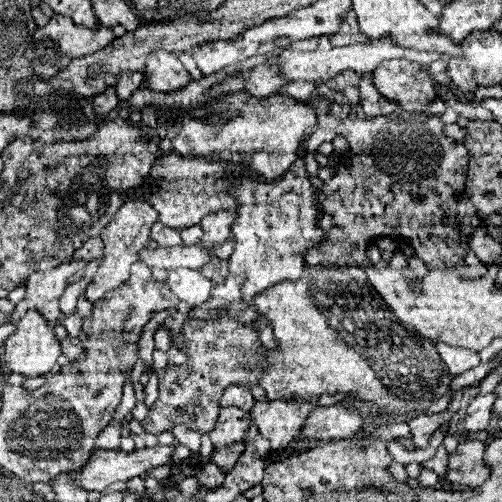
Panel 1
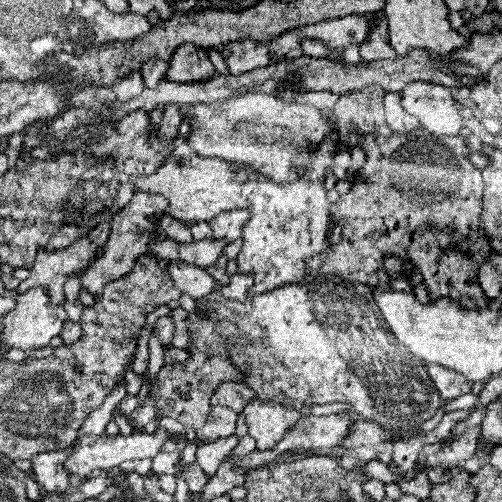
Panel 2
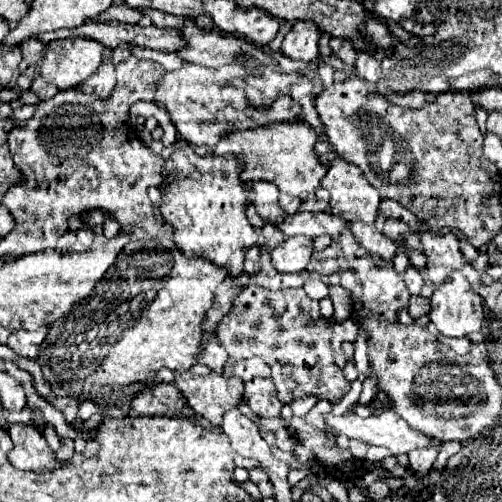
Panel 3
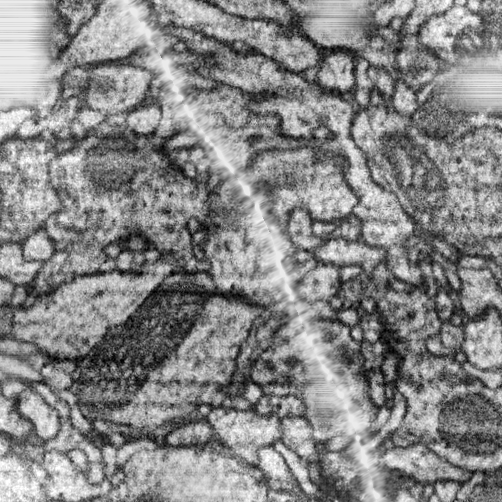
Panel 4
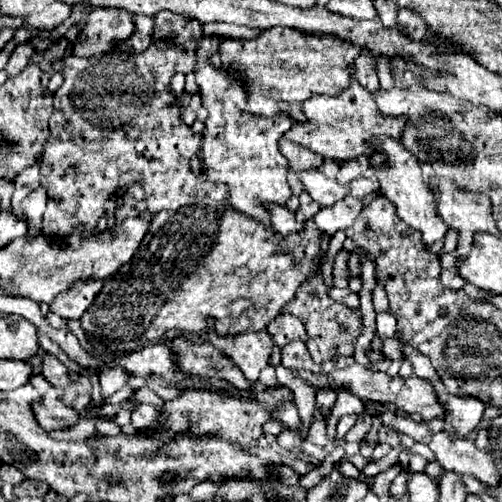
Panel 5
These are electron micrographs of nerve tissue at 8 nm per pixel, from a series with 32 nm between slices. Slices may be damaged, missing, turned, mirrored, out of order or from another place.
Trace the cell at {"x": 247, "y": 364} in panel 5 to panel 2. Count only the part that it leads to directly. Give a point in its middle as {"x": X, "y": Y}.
{"x": 267, "y": 421}

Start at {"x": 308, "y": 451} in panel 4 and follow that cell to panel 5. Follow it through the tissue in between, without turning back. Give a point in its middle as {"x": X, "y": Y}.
{"x": 296, "y": 355}

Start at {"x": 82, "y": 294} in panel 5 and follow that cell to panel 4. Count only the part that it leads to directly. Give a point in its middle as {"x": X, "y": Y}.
{"x": 59, "y": 373}

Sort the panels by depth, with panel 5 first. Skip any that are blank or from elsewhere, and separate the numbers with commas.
5, 2, 1, 3, 4

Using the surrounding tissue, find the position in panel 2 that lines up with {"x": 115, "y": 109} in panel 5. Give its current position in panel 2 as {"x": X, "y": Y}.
{"x": 418, "y": 185}

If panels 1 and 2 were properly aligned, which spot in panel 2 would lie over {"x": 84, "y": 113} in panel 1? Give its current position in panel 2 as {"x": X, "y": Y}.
{"x": 108, "y": 98}

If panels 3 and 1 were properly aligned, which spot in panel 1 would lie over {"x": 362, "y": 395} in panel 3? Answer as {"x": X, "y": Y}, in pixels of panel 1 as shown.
{"x": 129, "y": 431}

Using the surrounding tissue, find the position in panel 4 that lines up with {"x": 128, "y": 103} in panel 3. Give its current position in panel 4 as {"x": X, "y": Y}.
{"x": 172, "y": 134}

